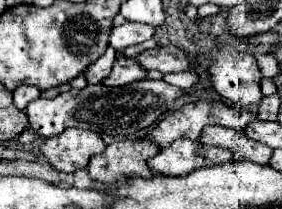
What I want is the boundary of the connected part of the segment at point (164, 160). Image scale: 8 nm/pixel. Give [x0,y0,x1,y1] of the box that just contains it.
[147,137,233,177]

